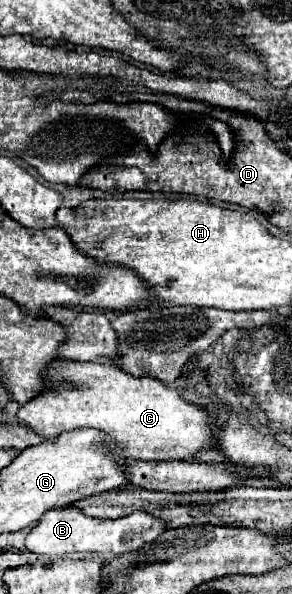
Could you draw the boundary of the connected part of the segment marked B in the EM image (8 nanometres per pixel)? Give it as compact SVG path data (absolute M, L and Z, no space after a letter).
M62 508L62 510L50 510L46 516L42 516L36 526L26 536L26 548L28 552L46 554L46 556L62 556L72 552L88 552L98 556L118 556L130 550L142 548L146 542L154 542L158 534L162 534L166 528L158 524L152 516L146 516L146 512L134 512L134 516L124 516L118 520L94 520L78 508Z

